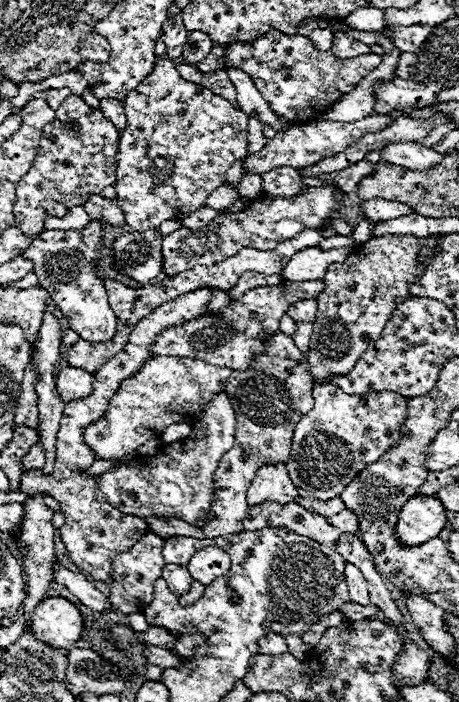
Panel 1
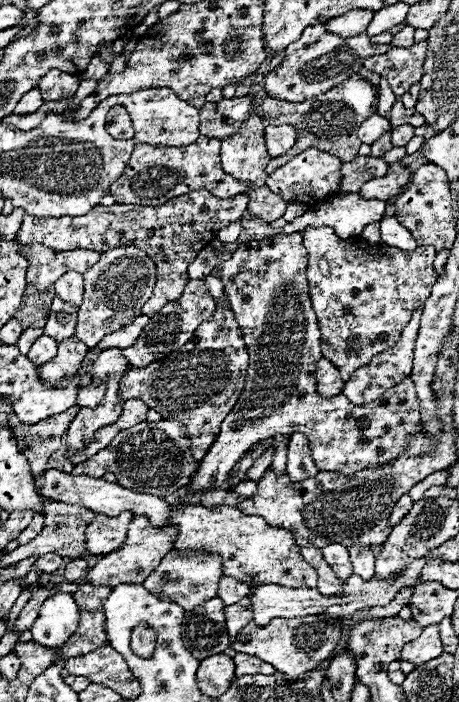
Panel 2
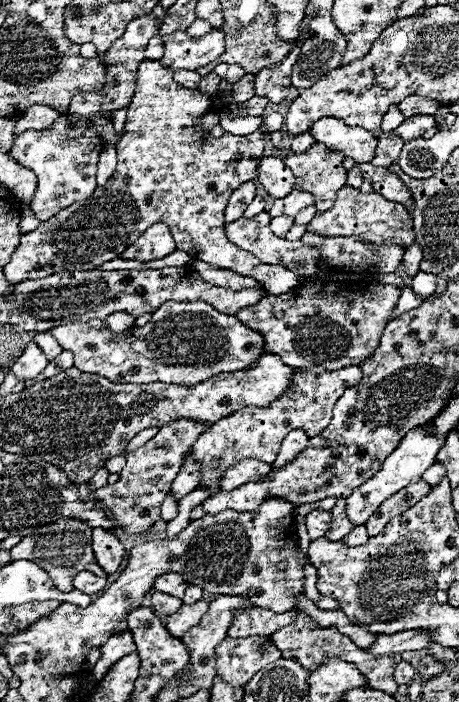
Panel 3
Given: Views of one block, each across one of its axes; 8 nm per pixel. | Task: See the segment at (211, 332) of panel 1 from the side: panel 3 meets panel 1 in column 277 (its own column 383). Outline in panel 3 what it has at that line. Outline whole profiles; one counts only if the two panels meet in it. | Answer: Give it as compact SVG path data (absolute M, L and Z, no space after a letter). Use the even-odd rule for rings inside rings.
M330 282L330 284L308 284L294 288L282 296L264 296L258 304L238 312L238 320L248 328L264 334L266 352L274 352L290 364L290 368L312 368L314 364L322 368L344 368L346 364L364 364L366 358L374 354L380 344L380 336L388 324L388 318L398 304L400 290L394 286L372 284L372 282Z

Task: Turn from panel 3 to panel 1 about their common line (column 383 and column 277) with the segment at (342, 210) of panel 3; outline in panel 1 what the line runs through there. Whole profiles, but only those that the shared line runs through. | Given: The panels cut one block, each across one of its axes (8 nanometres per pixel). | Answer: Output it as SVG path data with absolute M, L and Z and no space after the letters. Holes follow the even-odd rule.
M314 186L292 198L276 198L262 196L248 204L246 210L234 214L220 214L202 230L178 228L172 234L162 238L162 274L178 276L194 266L212 266L230 256L234 256L240 248L256 248L256 250L274 250L278 242L298 236L306 228L324 226L334 212L342 210L342 190L334 186Z

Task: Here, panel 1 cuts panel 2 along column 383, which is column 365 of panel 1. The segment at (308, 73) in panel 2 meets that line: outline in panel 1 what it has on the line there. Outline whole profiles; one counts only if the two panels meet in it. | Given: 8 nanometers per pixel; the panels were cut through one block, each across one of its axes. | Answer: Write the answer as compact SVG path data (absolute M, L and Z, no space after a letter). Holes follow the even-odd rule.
M334 32L334 46L332 46L334 56L342 56L342 60L350 56L362 56L362 52L370 52L370 46L362 44L360 40L352 38L346 32Z

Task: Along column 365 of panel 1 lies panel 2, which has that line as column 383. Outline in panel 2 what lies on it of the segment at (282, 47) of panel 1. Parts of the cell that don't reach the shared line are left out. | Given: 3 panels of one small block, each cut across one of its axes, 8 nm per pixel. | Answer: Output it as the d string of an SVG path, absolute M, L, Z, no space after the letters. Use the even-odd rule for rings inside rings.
M416 42L410 48L392 48L382 56L370 56L364 68L384 76L396 96L410 90L422 78L422 64L426 58L426 42Z

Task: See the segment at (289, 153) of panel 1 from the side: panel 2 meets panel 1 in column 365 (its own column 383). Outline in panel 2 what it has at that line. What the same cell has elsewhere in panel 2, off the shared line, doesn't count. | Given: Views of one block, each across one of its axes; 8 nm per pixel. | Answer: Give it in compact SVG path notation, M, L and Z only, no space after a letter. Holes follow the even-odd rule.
M374 114L370 118L366 118L366 122L358 128L358 138L364 142L364 144L374 144L384 132L390 132L392 126L386 118Z

